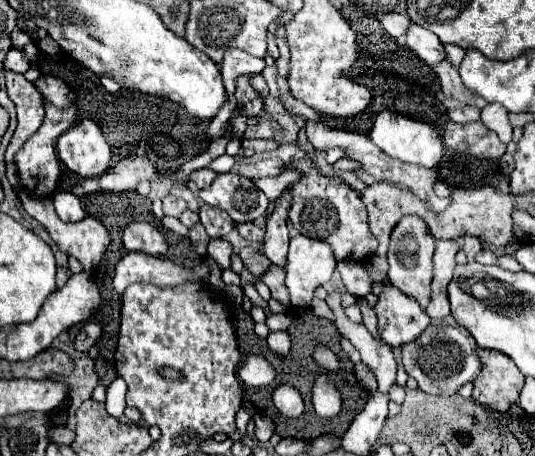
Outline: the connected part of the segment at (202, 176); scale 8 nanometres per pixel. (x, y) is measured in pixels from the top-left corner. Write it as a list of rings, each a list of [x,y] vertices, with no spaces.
[[[198,169],[198,171],[194,171],[192,173],[192,181],[196,183],[196,187],[198,189],[204,189],[204,187],[208,187],[210,183],[212,183],[212,179],[216,177],[216,173],[214,171],[210,171],[210,169]]]

